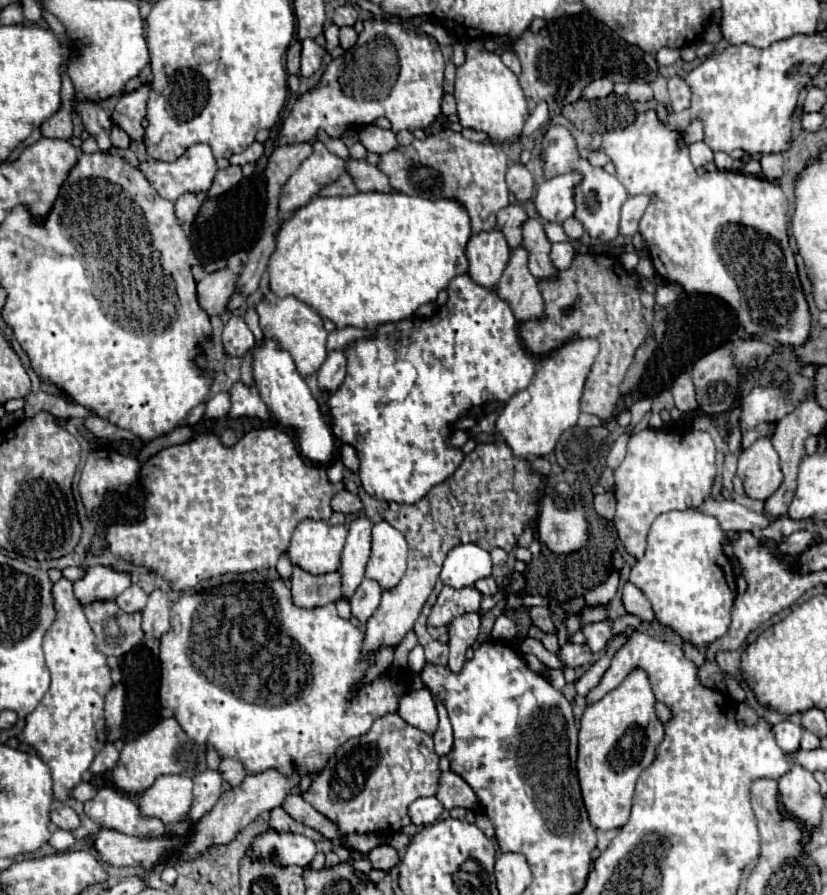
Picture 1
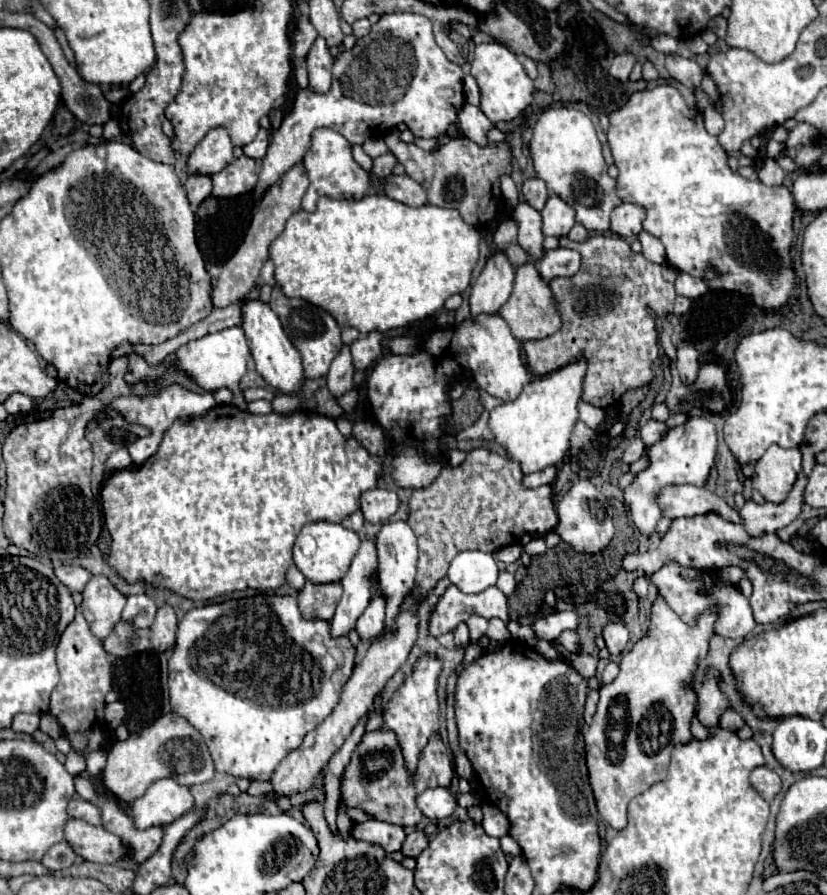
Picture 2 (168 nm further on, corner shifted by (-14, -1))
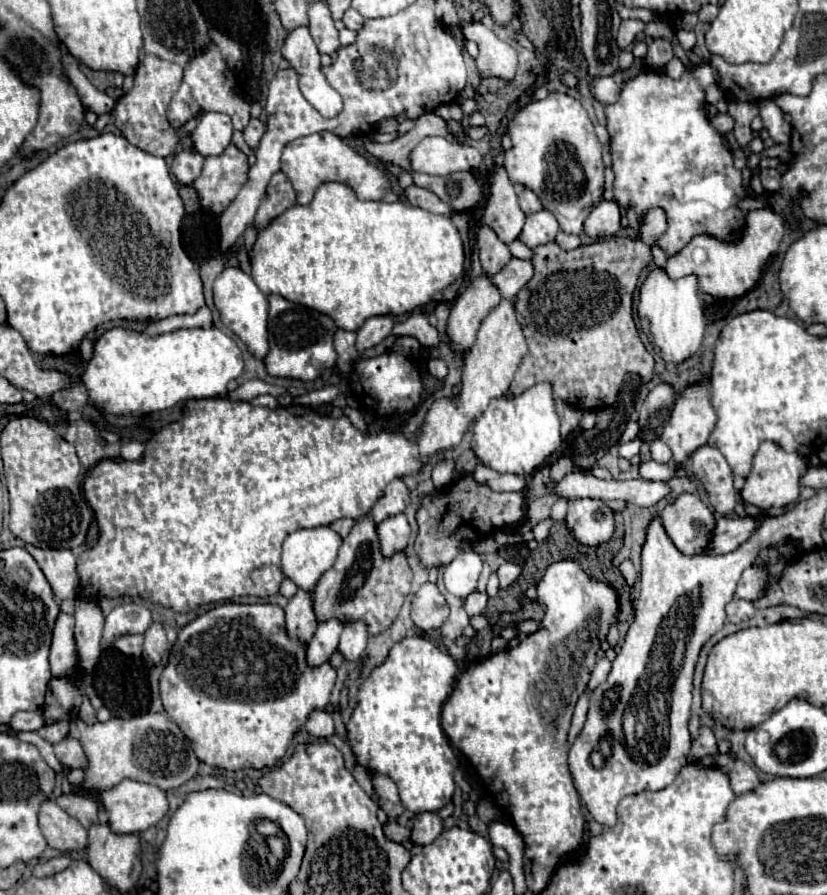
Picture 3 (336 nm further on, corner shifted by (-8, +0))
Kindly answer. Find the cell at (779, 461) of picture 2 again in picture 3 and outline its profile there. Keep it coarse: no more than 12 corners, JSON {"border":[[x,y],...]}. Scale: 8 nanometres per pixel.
{"border":[[763,442],[741,498],[759,508],[797,502],[807,462]]}

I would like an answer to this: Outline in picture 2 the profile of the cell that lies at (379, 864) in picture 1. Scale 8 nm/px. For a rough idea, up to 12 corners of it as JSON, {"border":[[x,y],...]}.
{"border":[[417,829],[407,835],[401,851],[419,857],[429,845],[427,833]]}

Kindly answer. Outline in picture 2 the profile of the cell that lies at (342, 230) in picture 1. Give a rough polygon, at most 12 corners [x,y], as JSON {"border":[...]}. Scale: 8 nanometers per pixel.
{"border":[[323,195],[275,283],[341,327],[443,309],[479,259],[455,209]]}

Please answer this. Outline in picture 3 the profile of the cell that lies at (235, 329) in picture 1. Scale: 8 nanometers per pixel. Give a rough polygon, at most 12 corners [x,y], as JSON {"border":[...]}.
{"border":[[215,326],[115,328],[83,384],[139,416],[225,396],[237,342]]}

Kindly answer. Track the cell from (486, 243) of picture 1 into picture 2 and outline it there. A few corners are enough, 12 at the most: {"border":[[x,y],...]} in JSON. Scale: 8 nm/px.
{"border":[[489,257],[469,295],[471,315],[497,313],[511,295],[515,267]]}

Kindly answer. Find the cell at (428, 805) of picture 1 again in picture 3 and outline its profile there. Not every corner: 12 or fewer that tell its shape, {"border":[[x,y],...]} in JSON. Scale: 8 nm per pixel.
{"border":[[421,636],[391,648],[347,724],[359,764],[403,806],[453,798],[441,728],[457,662]]}

